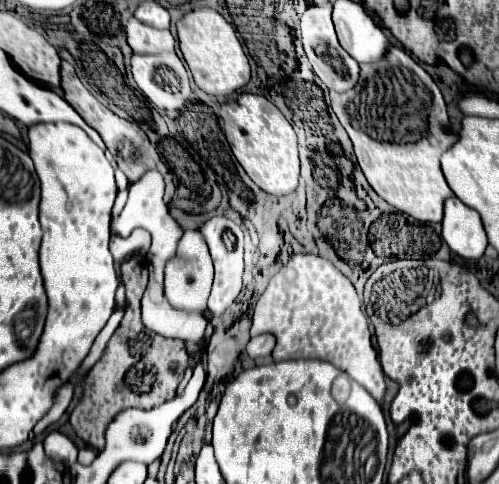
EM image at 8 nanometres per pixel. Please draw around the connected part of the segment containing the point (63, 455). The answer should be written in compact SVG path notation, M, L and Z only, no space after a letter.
M58 430L50 432L44 438L44 450L46 450L46 456L50 456L52 460L66 462L68 466L76 462L76 454L78 454L76 444L66 434L62 434Z

